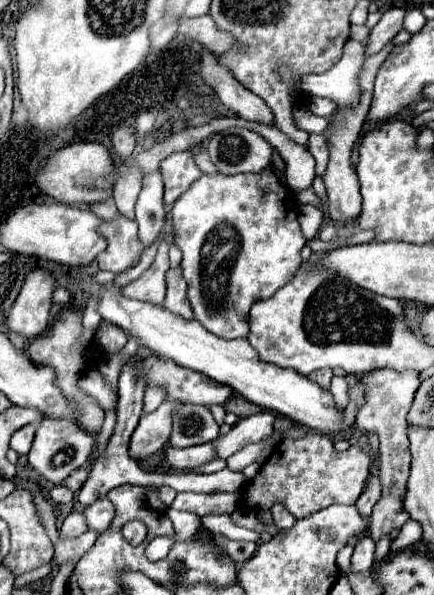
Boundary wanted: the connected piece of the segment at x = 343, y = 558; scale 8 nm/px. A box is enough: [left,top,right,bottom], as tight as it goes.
[338,546,352,576]

